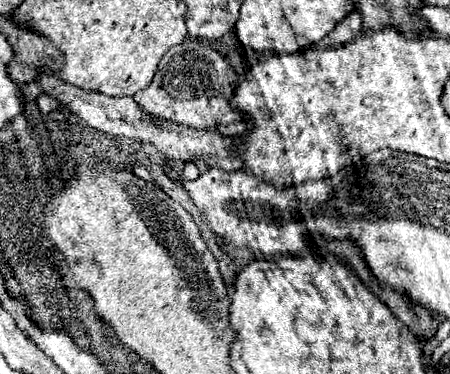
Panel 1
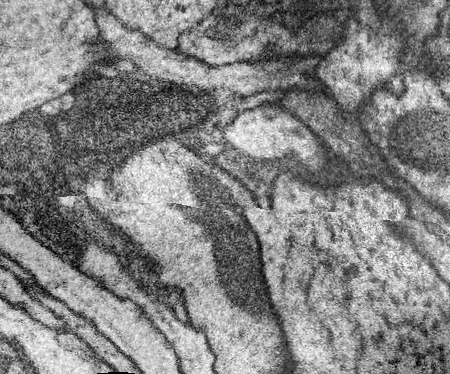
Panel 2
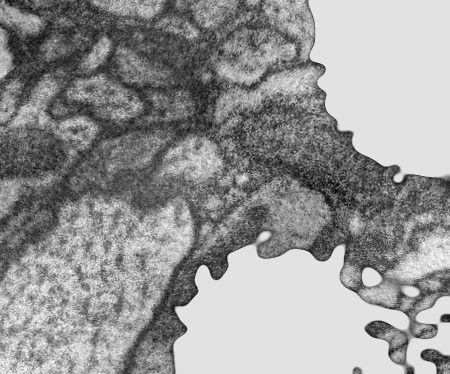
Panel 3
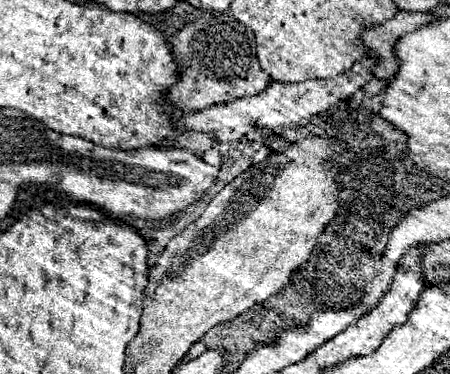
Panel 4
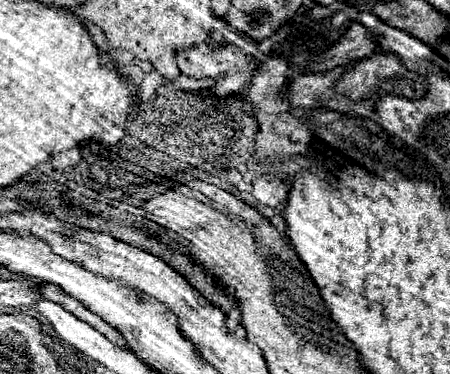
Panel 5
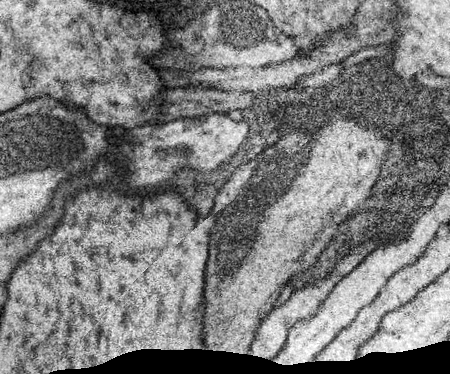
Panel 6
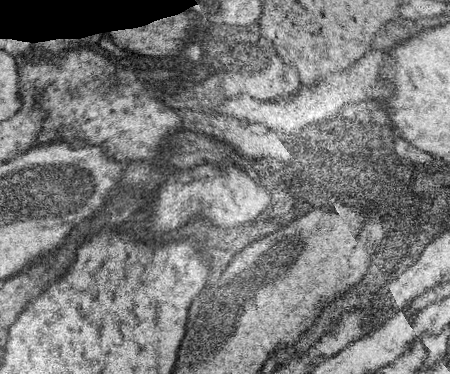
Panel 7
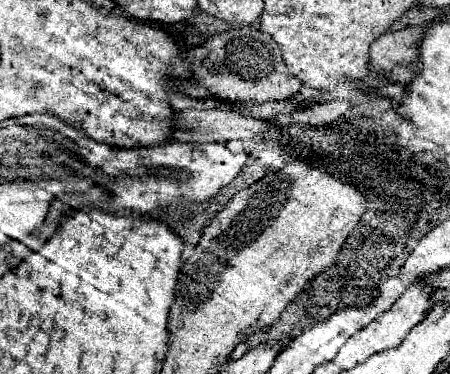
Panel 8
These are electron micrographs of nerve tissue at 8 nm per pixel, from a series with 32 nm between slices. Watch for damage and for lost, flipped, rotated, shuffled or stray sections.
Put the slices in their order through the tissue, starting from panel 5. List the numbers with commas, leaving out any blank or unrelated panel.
5, 3, 2, 7, 6, 8, 1, 4

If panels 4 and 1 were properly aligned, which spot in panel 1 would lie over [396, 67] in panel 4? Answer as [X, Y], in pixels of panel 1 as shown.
[2, 68]

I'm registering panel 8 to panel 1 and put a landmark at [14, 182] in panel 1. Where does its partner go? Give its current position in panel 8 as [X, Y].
[403, 181]

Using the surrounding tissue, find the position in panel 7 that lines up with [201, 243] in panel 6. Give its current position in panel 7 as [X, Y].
[180, 320]

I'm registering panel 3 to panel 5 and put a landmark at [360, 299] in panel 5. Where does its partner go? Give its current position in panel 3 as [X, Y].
[124, 303]

